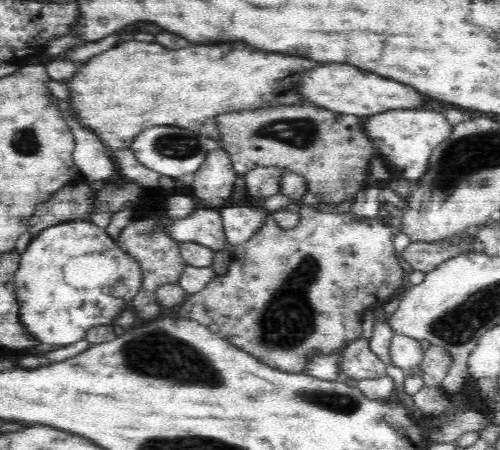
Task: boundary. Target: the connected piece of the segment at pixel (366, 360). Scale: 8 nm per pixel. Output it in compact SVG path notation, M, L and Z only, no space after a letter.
M362 336L345 348L345 352L341 352L341 375L344 380L360 381L386 376L386 366L378 357L372 355L369 341Z

